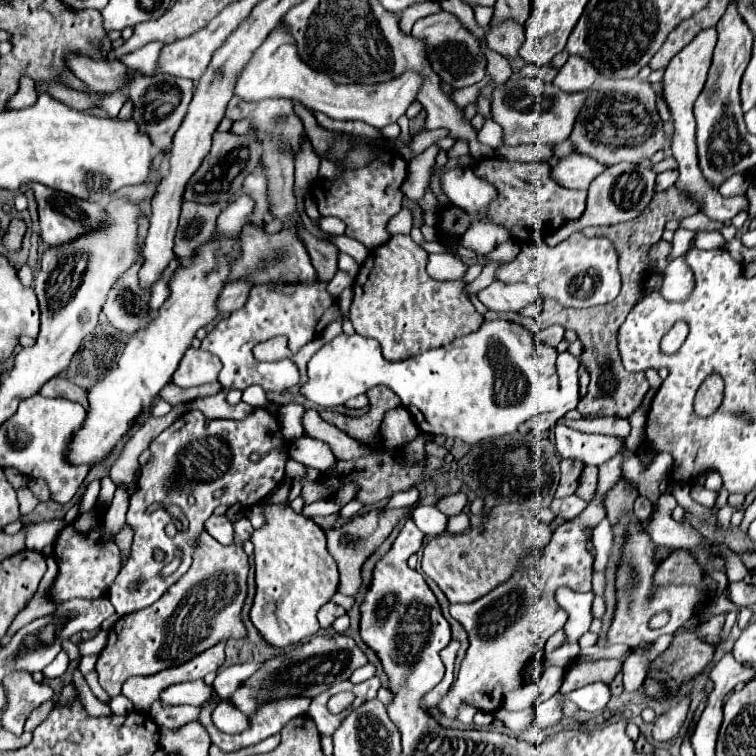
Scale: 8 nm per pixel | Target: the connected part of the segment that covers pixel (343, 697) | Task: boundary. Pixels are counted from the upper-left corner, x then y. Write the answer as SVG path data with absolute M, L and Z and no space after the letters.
M340 692L330 698L328 701L328 709L332 711L332 713L338 714L346 709L348 709L353 700L355 699L355 695L351 692Z

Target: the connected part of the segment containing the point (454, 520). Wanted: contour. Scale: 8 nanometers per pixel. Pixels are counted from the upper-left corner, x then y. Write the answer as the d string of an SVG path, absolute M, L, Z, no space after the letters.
M457 514L457 516L451 516L449 520L447 520L447 532L451 532L451 534L457 534L457 532L465 532L469 528L469 518L467 518L467 514Z

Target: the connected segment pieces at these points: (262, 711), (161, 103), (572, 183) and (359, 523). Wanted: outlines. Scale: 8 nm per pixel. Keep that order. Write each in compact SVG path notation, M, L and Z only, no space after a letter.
M283 698L283 700L277 700L277 702L269 702L269 704L263 704L257 708L257 712L251 716L251 728L241 732L241 734L225 734L225 732L219 732L213 724L211 724L211 712L215 706L207 706L203 712L201 712L201 724L205 724L209 736L211 736L211 742L217 744L223 752L235 752L235 750L241 750L241 748L247 748L251 744L259 744L261 740L281 732L281 728L291 720L291 718L297 718L297 716L303 716L309 708L309 698Z
M165 74L139 76L135 78L135 82L131 82L129 94L133 102L133 120L137 122L139 132L145 132L157 150L169 154L173 136L179 130L187 114L187 106L193 98L193 82L187 78L175 78L175 76L165 76Z
M569 154L565 158L559 158L559 162L551 168L551 178L559 182L559 186L587 190L591 180L597 178L607 166L595 162L589 156L581 154Z
M407 508L403 510L371 510L363 516L355 516L351 518L347 524L343 524L341 528L331 528L327 530L327 550L329 554L333 554L335 562L337 562L337 570L339 570L339 592L353 596L359 586L361 586L361 566L363 562L371 556L371 552L375 552L375 548L389 536L391 528L403 518L403 514L407 514Z

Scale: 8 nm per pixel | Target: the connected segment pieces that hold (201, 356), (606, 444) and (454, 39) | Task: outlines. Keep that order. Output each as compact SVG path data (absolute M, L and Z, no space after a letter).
M191 348L181 358L179 368L175 370L171 382L181 388L193 388L207 382L215 382L219 376L219 368L221 368L221 362L211 352Z
M557 424L555 442L563 458L575 456L575 460L583 460L585 464L595 464L595 466L601 466L603 462L611 460L623 444L621 438L603 436L603 434L585 434L567 428L565 424Z
M441 10L437 14L417 20L413 24L411 36L425 42L427 60L431 62L431 68L435 68L435 74L443 78L443 82L451 84L453 88L465 88L465 86L471 86L483 80L487 60L481 52L479 40L469 30L465 30L465 26L453 14Z

